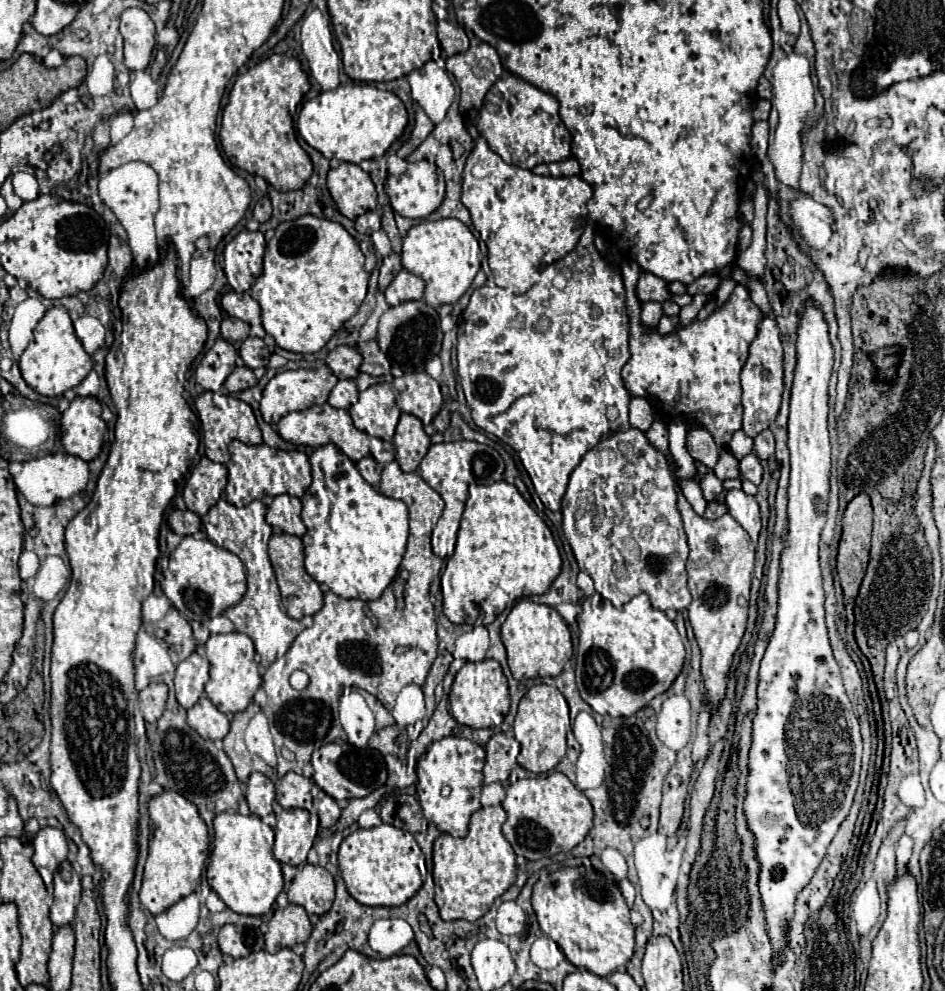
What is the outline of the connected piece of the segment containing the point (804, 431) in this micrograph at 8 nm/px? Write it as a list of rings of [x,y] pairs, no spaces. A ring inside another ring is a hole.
[[[808,304],[802,314],[800,314],[800,324],[798,324],[798,340],[796,340],[796,352],[798,352],[798,362],[796,362],[796,376],[794,376],[794,384],[792,384],[792,396],[790,396],[790,418],[788,418],[788,450],[790,450],[790,486],[788,486],[788,534],[786,534],[786,548],[782,554],[782,572],[780,572],[780,584],[778,584],[778,592],[780,592],[780,600],[778,600],[778,614],[776,614],[776,628],[772,632],[770,644],[766,648],[766,654],[762,658],[760,664],[760,684],[758,684],[758,710],[756,710],[756,718],[754,718],[754,726],[752,726],[752,748],[750,748],[750,774],[748,774],[748,796],[744,802],[744,814],[748,818],[748,824],[752,828],[752,832],[756,834],[756,850],[758,850],[758,858],[760,858],[760,894],[764,900],[764,914],[766,914],[766,924],[768,924],[768,936],[772,938],[772,946],[776,952],[780,952],[786,946],[784,940],[784,922],[788,918],[792,918],[794,910],[794,898],[796,894],[810,882],[812,874],[816,872],[816,868],[820,866],[826,848],[830,846],[834,834],[838,832],[840,824],[844,822],[844,818],[850,812],[856,788],[858,788],[858,776],[860,776],[860,758],[862,758],[862,736],[860,736],[860,726],[858,726],[858,718],[852,712],[852,704],[846,696],[842,678],[840,678],[840,670],[838,664],[832,656],[832,648],[828,642],[828,632],[826,632],[826,624],[824,624],[824,590],[822,590],[822,576],[820,576],[820,564],[818,564],[818,538],[822,532],[822,526],[826,522],[826,506],[828,506],[828,476],[830,476],[830,442],[828,442],[828,428],[826,428],[826,416],[828,416],[828,380],[830,380],[830,372],[832,372],[832,356],[834,350],[830,346],[830,338],[828,338],[828,326],[826,320],[822,316],[822,310],[816,304]]]

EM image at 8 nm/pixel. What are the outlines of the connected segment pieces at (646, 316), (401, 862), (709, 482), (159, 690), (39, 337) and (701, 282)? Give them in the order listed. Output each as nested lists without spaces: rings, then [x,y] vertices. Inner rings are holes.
[[[660,302],[642,304],[642,324],[646,324],[646,328],[656,328],[660,318],[662,318],[662,304]]]
[[[380,824],[368,830],[358,828],[348,838],[344,838],[338,850],[338,864],[346,890],[354,900],[366,906],[400,906],[422,886],[418,864],[426,862],[410,832],[390,824]]]
[[[700,470],[700,474],[702,474],[700,488],[702,488],[702,494],[704,494],[704,498],[706,498],[708,502],[716,500],[716,498],[722,494],[722,490],[724,490],[724,486],[722,486],[722,480],[718,480],[718,478],[712,474],[712,470]]]
[[[150,684],[140,692],[140,696],[138,696],[140,712],[146,722],[156,722],[162,716],[164,706],[166,706],[166,698],[168,698],[166,684]]]
[[[64,306],[50,308],[34,328],[34,340],[20,356],[20,372],[28,386],[44,396],[60,396],[70,388],[76,388],[92,370],[92,358],[84,352],[80,340],[74,334],[72,320]]]
[[[702,276],[698,278],[696,284],[696,294],[712,294],[720,282],[720,276]]]

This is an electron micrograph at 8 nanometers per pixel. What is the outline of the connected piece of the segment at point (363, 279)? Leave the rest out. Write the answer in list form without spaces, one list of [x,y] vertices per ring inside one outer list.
[[[306,214],[298,220],[278,224],[274,236],[266,244],[263,273],[250,288],[250,296],[262,308],[262,326],[266,334],[270,334],[280,348],[314,354],[358,312],[368,290],[368,280],[369,273],[364,270],[364,254],[360,252],[358,242],[338,222]]]

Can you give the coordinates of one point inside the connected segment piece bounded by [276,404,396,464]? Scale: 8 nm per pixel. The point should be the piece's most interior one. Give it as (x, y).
(320, 425)

